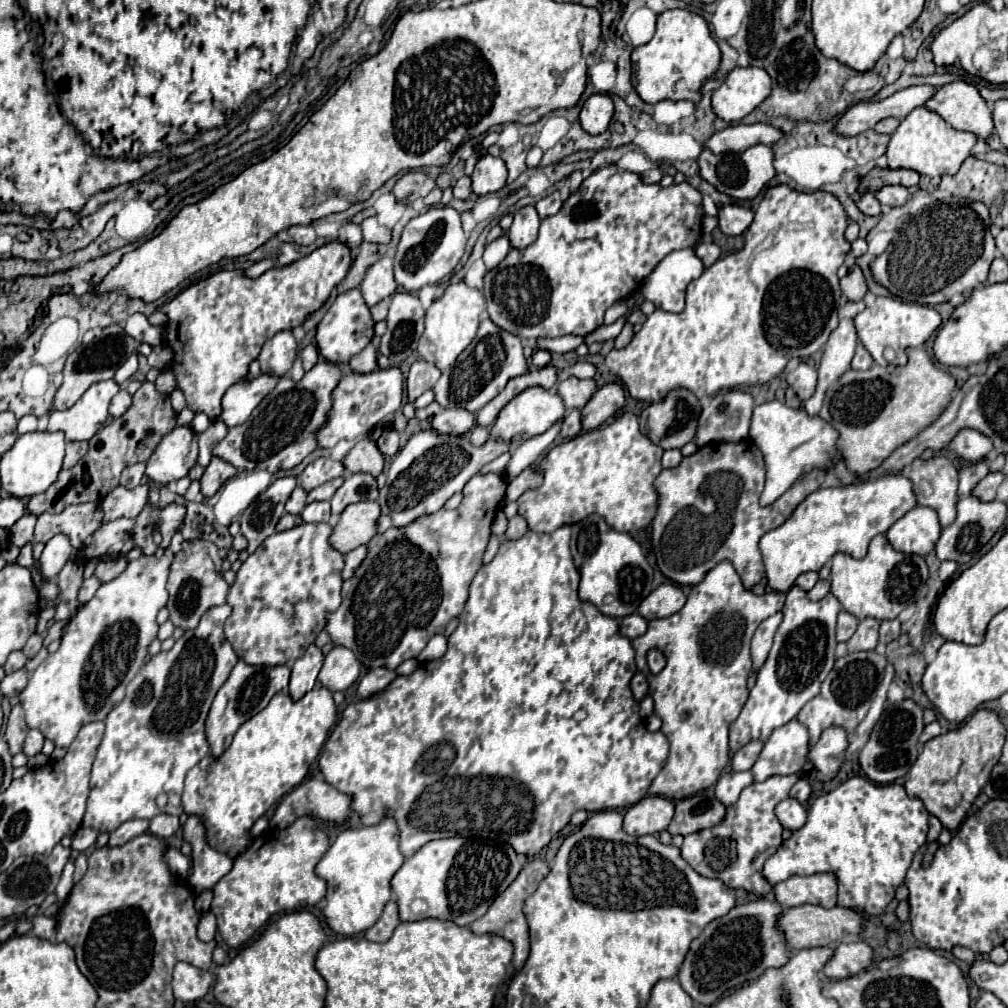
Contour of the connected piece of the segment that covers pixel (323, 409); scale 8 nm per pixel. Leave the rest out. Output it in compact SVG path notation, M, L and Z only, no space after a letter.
M318 362L310 372L304 374L300 382L294 382L290 376L282 376L276 384L276 388L256 406L252 416L240 424L230 428L228 436L214 448L214 456L230 462L238 470L266 470L270 474L278 470L292 470L296 468L308 454L312 454L318 448L316 432L326 424L326 416L332 408L332 392L342 380L342 372L338 364L332 362Z

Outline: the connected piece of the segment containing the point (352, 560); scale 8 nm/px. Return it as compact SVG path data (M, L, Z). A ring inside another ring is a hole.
M366 546L354 548L354 550L352 550L352 552L348 552L344 558L346 558L346 566L344 566L342 576L344 576L344 580L348 580L348 578L352 578L352 576L354 576L354 572L358 570L358 566L360 566L360 564L362 564L362 560L366 558Z

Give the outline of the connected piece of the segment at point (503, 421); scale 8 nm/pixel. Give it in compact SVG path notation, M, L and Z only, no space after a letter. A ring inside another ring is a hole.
M534 386L534 388L524 390L520 396L510 400L510 404L506 408L502 408L500 416L496 418L496 424L492 424L492 428L490 428L490 436L502 438L508 444L520 444L532 436L544 434L550 426L554 426L556 422L562 422L564 416L566 416L566 406L564 406L562 398L554 392Z

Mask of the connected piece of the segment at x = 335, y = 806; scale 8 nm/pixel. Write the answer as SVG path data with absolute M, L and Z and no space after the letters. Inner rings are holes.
M310 778L282 798L278 808L274 810L270 826L286 828L300 816L322 818L328 822L344 822L352 814L350 802L352 798L348 794L338 792L324 780Z

